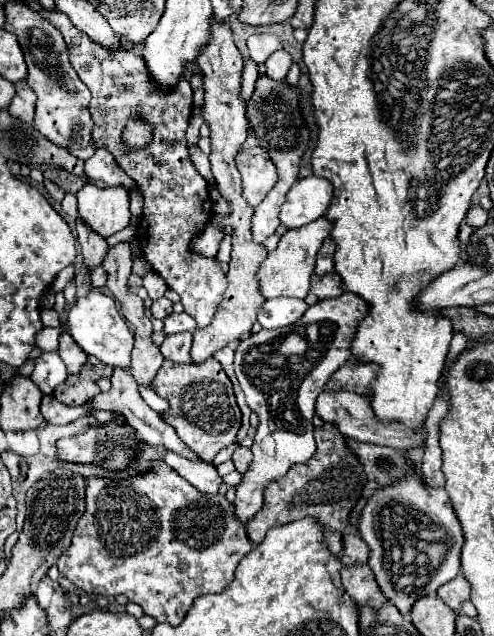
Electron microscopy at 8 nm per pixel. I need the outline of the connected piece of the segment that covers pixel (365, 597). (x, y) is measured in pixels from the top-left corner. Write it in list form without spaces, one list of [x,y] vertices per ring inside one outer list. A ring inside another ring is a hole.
[[[351,565],[341,571],[343,587],[349,593],[351,599],[355,599],[359,605],[381,609],[389,599],[381,593],[379,585],[375,583],[375,575],[369,565]]]

